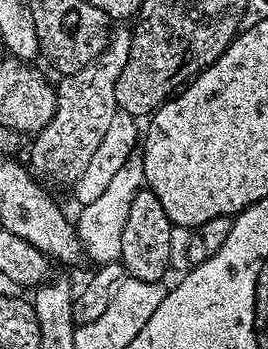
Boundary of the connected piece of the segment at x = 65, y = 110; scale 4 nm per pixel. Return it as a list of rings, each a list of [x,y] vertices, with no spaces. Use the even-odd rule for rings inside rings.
[[[131,30],[110,31],[107,39],[107,49],[103,50],[85,68],[60,77],[55,95],[57,108],[53,120],[44,130],[34,135],[31,146],[30,169],[36,179],[44,183],[67,182],[74,184],[88,167],[93,152],[100,147],[109,124],[117,111],[115,104],[115,85],[117,76],[121,76],[121,68],[125,68],[125,60],[129,60],[131,47]]]

